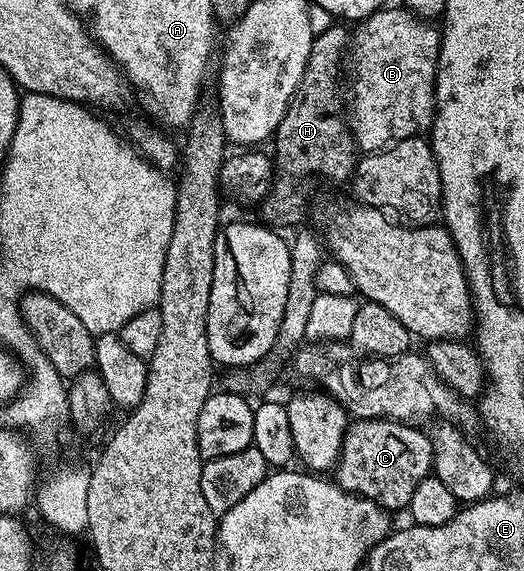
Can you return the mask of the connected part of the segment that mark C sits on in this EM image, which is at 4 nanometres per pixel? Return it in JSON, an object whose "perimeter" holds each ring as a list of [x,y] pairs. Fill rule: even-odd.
{"perimeter":[[[359,419],[350,422],[341,445],[341,456],[337,459],[335,482],[347,493],[375,500],[390,513],[408,508],[411,493],[415,493],[419,481],[427,478],[433,469],[433,450],[428,434],[420,426],[397,423],[394,419]]]}

